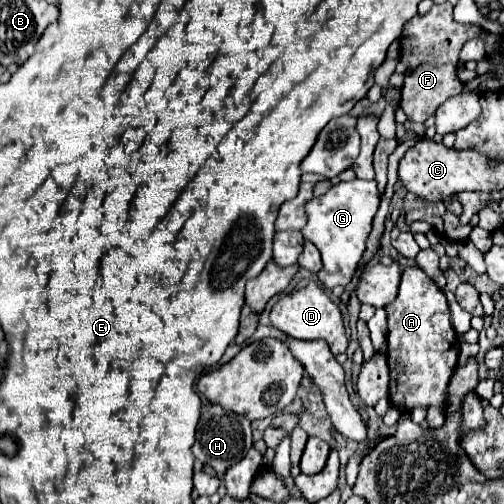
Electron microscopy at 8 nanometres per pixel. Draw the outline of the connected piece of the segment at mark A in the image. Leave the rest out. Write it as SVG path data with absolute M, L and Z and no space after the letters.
M407 267L401 275L399 295L387 307L387 361L391 369L389 399L393 407L407 413L415 407L441 407L447 413L447 385L459 361L459 337L451 325L445 293L419 267Z

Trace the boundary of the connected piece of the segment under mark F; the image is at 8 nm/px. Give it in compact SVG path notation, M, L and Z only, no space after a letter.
M451 3L443 5L433 5L427 15L415 15L411 21L405 23L405 29L401 33L401 51L399 51L399 61L407 65L405 71L405 83L401 89L401 103L399 107L405 111L407 119L413 123L423 123L427 121L435 109L449 97L463 93L463 83L457 77L457 61L463 45L475 37L485 37L485 51L487 57L499 55L501 47L501 35L493 35L485 31L479 25L473 23L457 23L453 19L453 9Z

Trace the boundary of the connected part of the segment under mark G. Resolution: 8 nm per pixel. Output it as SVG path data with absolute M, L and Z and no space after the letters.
M341 181L333 185L325 195L313 197L307 205L307 225L301 229L303 237L311 241L323 257L323 269L317 273L319 281L333 289L337 285L347 285L355 275L357 263L365 251L365 241L371 231L373 217L379 207L379 193L375 181Z

